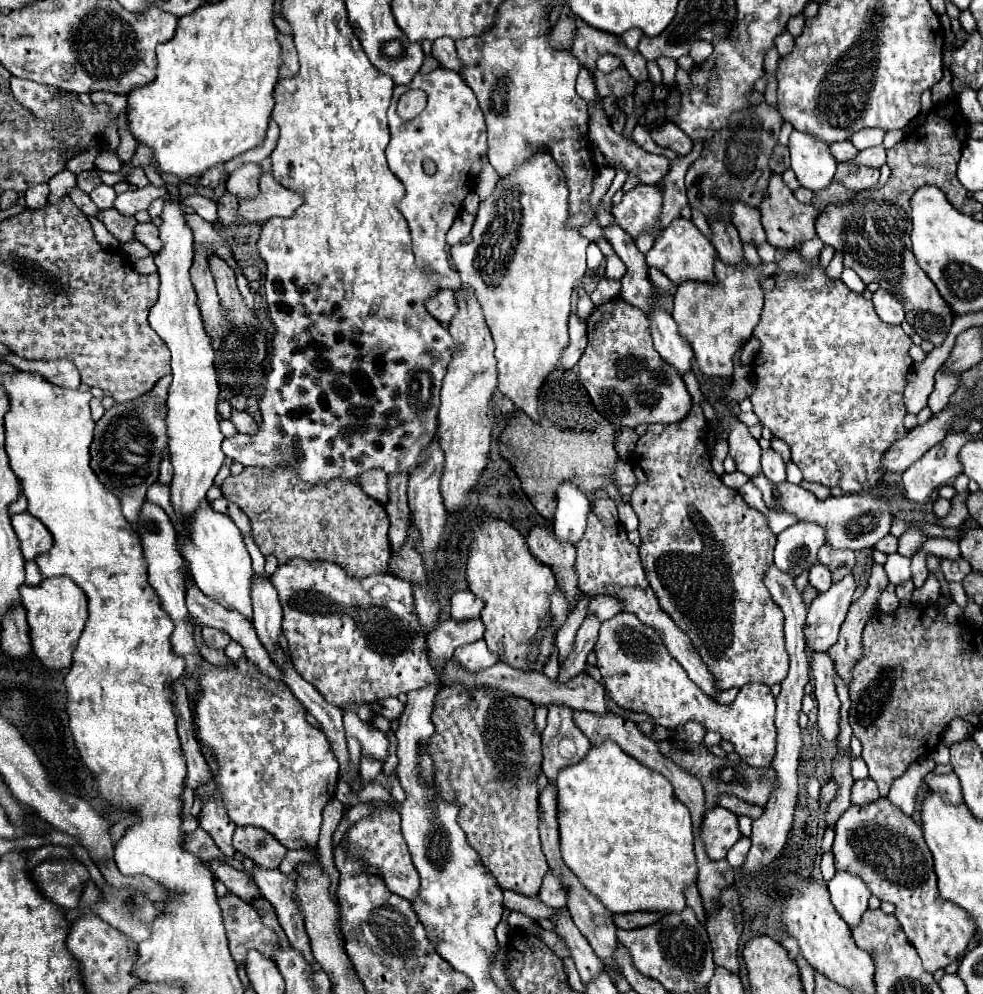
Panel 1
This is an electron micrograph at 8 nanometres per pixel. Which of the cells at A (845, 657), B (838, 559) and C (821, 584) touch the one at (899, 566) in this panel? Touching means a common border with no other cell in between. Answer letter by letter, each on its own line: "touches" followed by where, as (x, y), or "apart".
A: touches (886, 574)
B: apart
C: apart

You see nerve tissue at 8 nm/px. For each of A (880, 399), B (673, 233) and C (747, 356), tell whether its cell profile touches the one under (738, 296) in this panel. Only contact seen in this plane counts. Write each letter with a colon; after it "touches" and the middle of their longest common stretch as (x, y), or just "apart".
A: touches (760, 313)
B: touches (703, 281)
C: touches (741, 345)

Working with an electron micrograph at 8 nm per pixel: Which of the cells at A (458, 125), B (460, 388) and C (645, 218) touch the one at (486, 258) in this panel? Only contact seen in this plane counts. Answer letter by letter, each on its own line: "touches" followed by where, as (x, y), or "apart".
A: touches (455, 267)
B: touches (488, 329)
C: apart

